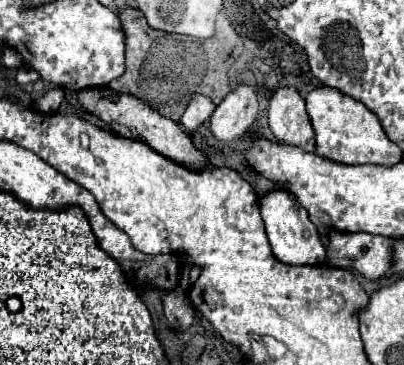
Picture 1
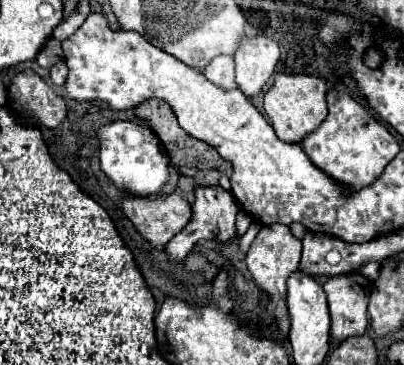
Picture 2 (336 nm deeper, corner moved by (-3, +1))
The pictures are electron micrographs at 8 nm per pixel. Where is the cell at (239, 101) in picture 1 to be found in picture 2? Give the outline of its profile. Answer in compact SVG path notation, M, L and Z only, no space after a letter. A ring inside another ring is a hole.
M249 37L233 55L237 89L245 97L259 95L279 61L279 45L269 37Z

